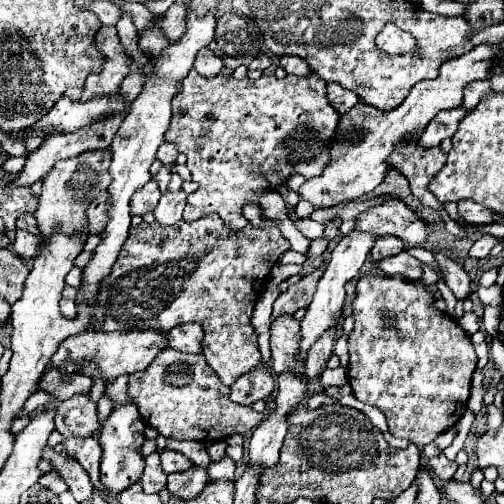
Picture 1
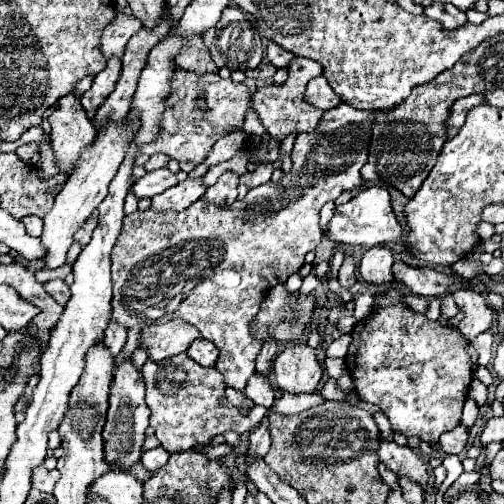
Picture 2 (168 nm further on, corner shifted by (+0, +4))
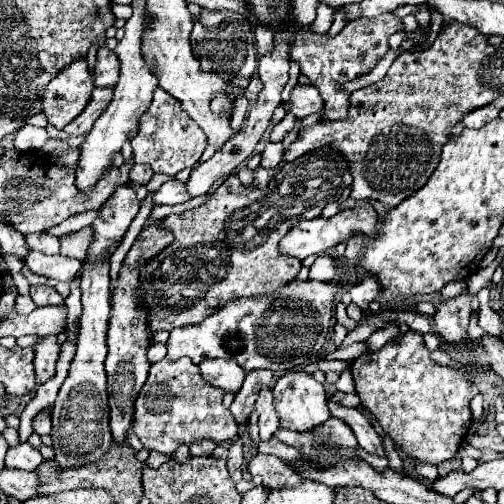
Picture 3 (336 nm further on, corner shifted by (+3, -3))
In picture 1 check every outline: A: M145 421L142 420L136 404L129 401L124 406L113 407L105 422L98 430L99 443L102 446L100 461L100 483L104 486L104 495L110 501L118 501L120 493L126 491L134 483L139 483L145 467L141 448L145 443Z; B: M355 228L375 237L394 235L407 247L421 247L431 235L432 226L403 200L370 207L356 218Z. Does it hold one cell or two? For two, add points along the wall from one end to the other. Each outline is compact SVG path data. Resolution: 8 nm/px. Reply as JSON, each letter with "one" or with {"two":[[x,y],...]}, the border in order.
{"A":"one","B":"one"}

